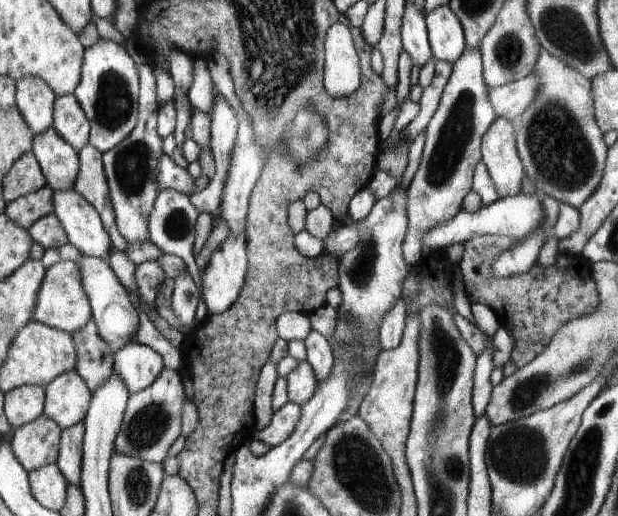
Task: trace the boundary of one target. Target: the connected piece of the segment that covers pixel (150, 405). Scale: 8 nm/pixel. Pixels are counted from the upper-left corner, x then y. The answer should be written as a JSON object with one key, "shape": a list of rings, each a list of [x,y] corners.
{"shape":[[[165,367],[157,380],[145,390],[130,395],[122,431],[115,439],[114,453],[136,456],[147,462],[163,462],[166,454],[182,433],[182,416],[186,396],[177,370]]]}

